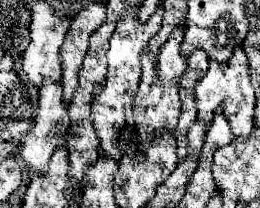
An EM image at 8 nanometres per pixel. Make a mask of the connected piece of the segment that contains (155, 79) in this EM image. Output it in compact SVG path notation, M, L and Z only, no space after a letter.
M183 26L175 28L171 38L161 46L159 50L159 58L157 62L153 62L153 54L149 52L149 48L145 48L145 56L141 56L141 82L139 82L139 90L135 96L135 124L139 126L139 130L151 132L159 126L165 126L167 130L173 130L177 126L177 118L181 114L181 102L179 102L179 78L185 72L187 60L185 56L181 56L181 40L183 40Z

